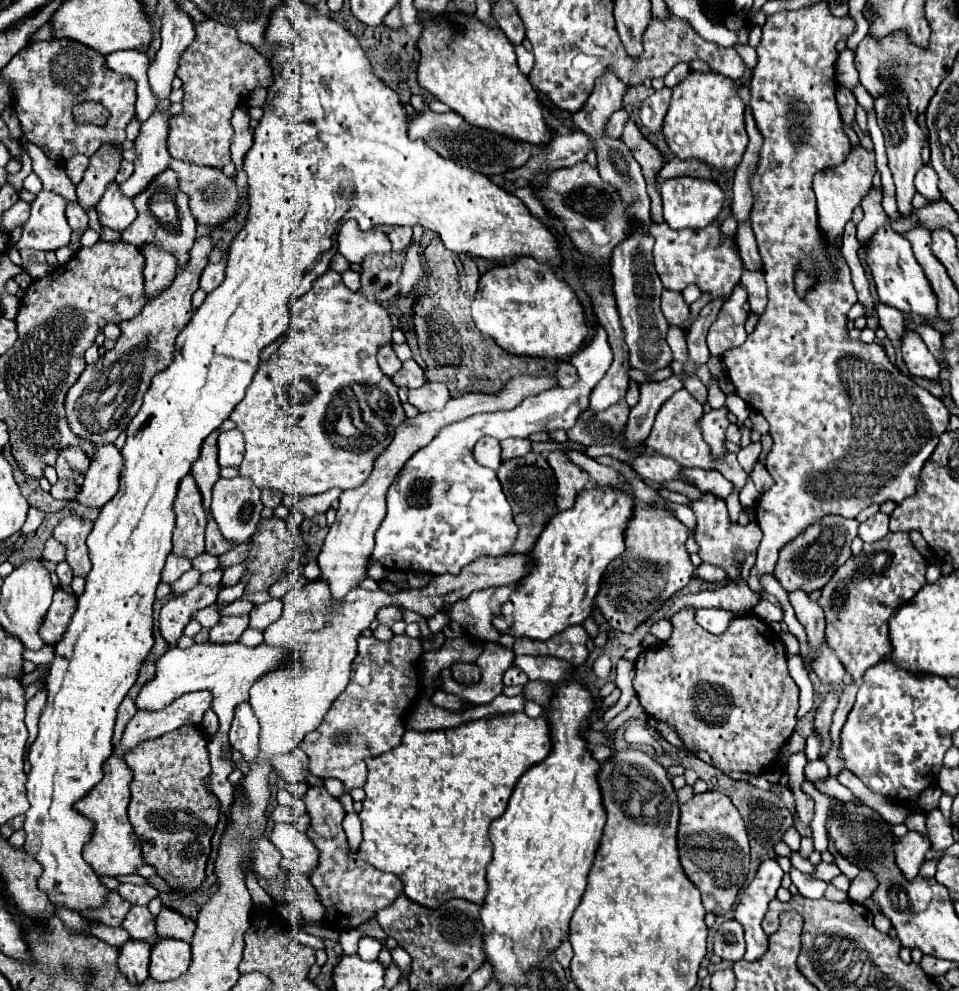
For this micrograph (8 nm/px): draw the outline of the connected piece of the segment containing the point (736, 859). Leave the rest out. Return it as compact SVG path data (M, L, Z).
M719 792L695 794L681 806L677 846L687 878L703 896L703 908L717 916L731 912L749 872L749 836L733 802Z

